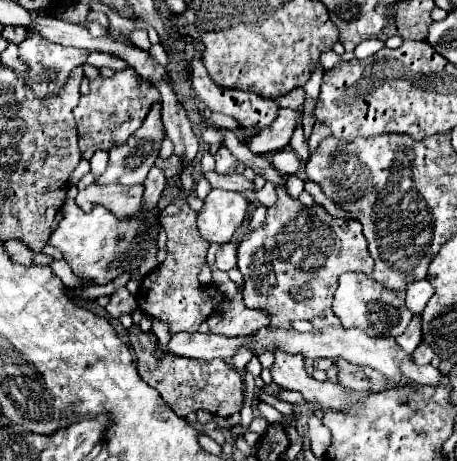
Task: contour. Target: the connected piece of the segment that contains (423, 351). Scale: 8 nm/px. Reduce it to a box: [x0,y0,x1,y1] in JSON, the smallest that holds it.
[412,342,434,366]

